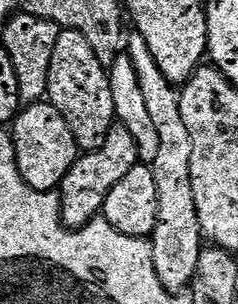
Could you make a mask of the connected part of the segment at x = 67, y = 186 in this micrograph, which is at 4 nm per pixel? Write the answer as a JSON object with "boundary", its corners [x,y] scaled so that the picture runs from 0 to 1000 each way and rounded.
{"boundary":[[[475,411],[462,438],[445,438],[445,464],[403,497],[340,507],[336,520],[303,539],[294,569],[252,602],[244,638],[252,645],[252,727],[290,753],[353,747],[408,717],[437,691],[445,645],[462,622],[546,569],[588,536],[580,474],[546,444],[542,424],[508,411]]]}

